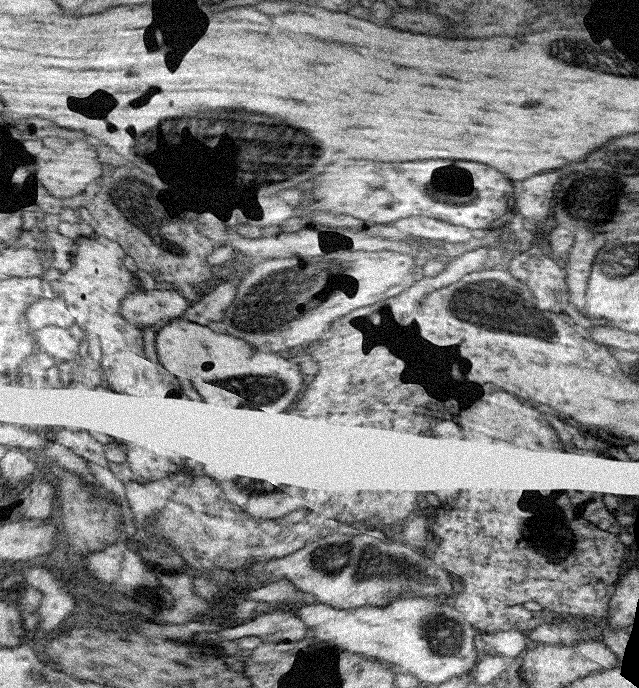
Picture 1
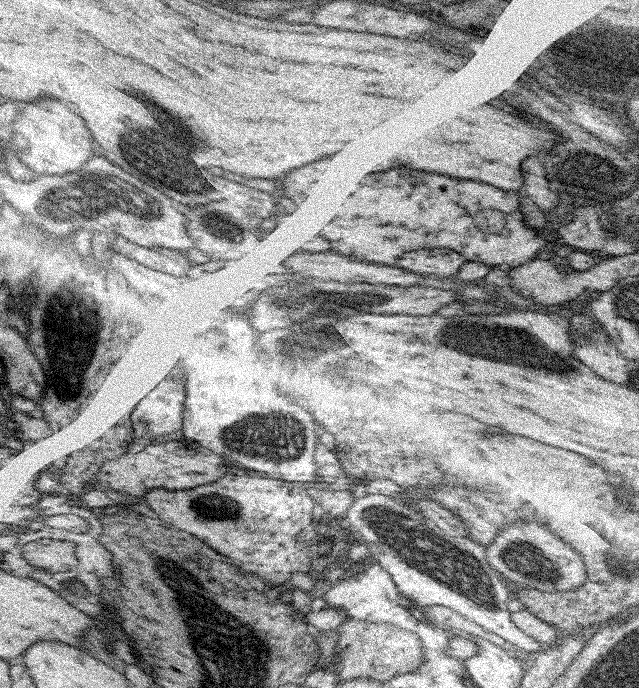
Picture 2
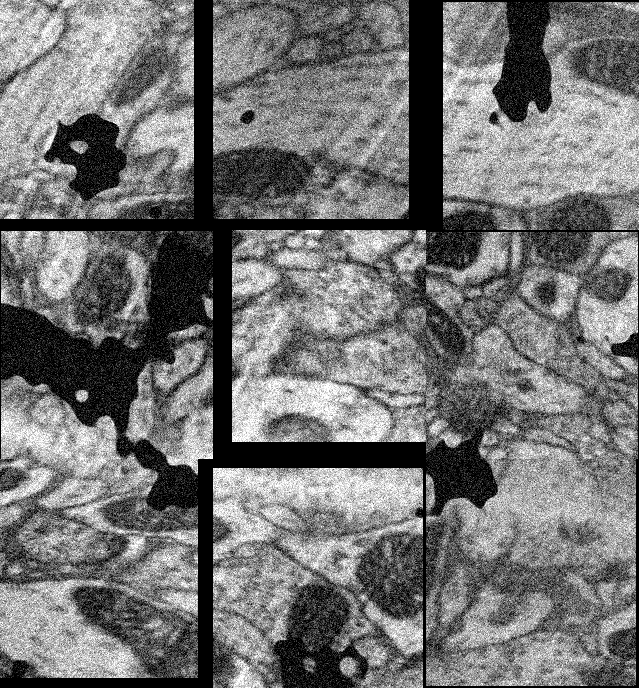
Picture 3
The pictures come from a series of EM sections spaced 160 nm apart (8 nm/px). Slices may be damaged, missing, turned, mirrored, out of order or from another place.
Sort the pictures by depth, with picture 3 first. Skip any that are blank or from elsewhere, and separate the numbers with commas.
3, 1, 2

